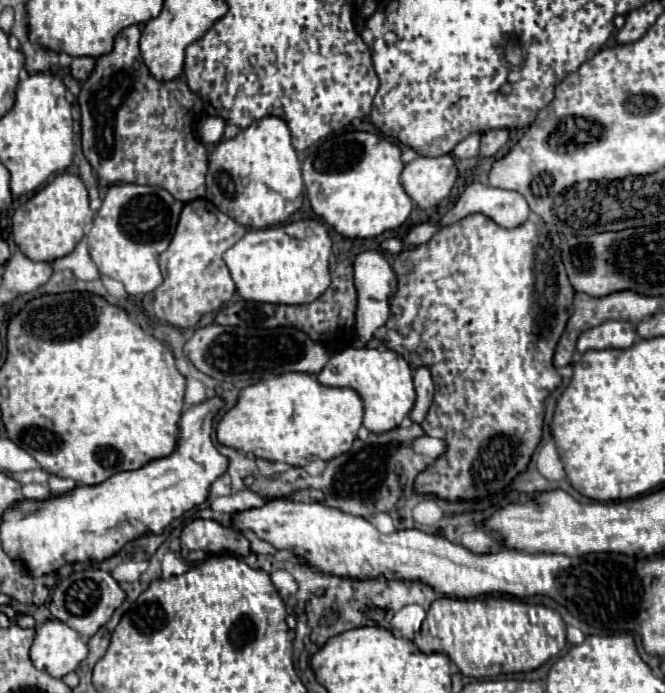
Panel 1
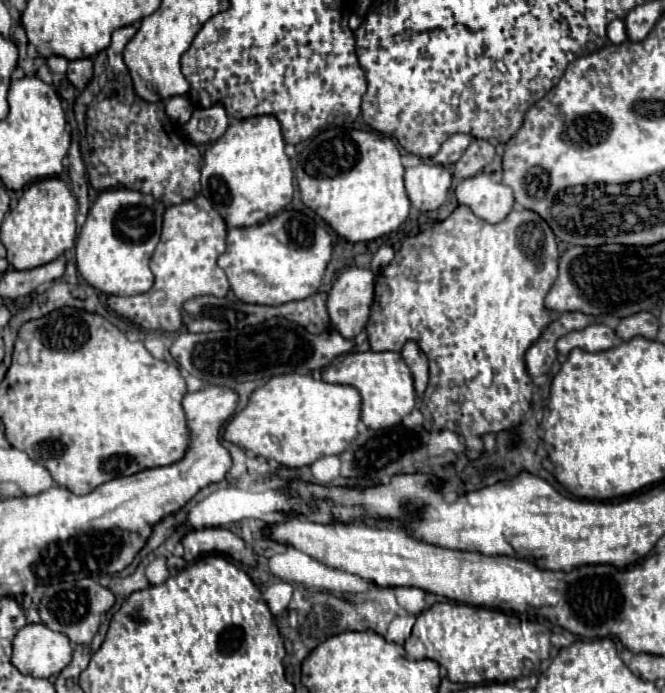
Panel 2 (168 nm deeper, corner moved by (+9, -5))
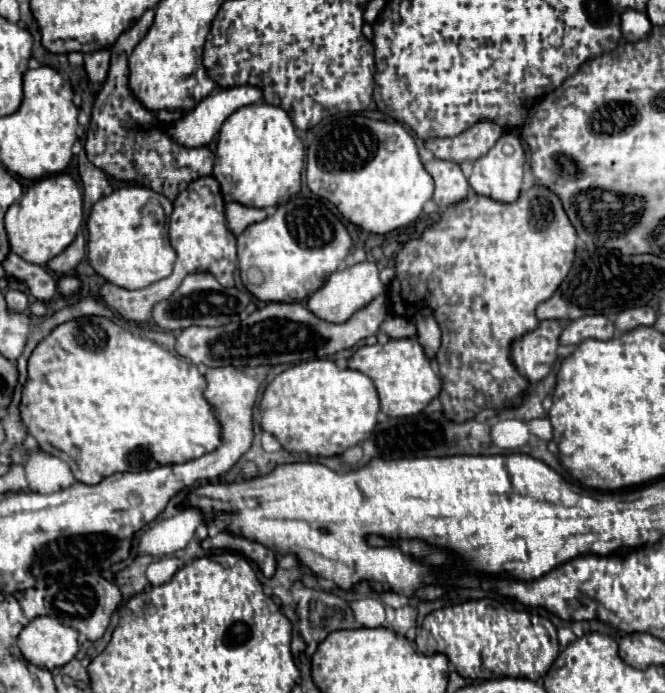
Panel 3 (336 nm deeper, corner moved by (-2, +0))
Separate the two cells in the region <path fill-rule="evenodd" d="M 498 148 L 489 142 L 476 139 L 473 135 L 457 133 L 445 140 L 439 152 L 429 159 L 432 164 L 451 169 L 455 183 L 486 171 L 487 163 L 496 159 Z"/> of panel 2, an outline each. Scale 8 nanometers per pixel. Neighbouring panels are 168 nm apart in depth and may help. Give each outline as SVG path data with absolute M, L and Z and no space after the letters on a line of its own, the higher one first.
M457 133L451 135L445 140L439 149L439 152L429 159L432 164L439 164L449 168L454 166L454 163L459 161L465 150L469 148L471 142L475 140L473 135Z
M473 140L451 169L455 183L467 179L467 177L473 177L476 173L486 171L485 165L491 163L491 159L496 159L497 150L496 146L485 140Z

